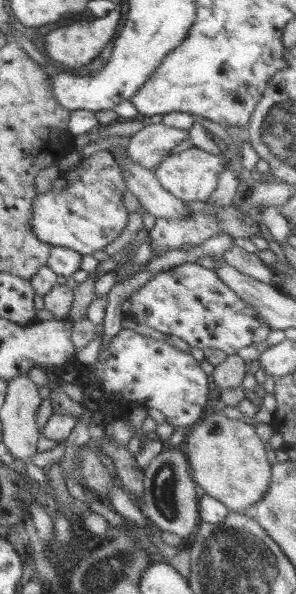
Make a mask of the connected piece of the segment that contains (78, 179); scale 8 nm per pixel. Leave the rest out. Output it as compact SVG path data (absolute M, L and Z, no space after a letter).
M100 149L97 153L82 158L76 168L59 172L52 189L37 195L31 221L33 234L50 247L73 249L81 257L102 251L128 225L129 213L122 201L125 190L127 186L122 178L122 171L112 153Z

